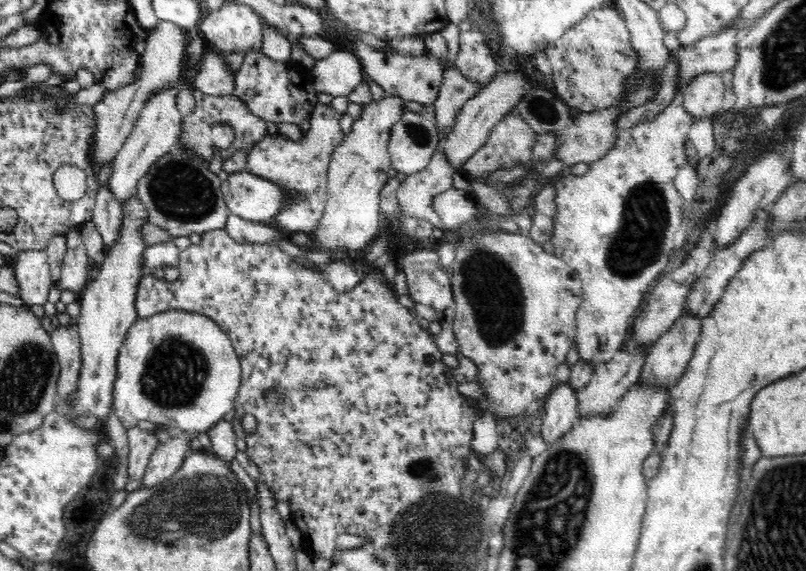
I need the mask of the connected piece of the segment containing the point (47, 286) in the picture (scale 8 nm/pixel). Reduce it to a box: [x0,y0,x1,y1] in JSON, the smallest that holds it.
[12,249,52,307]

